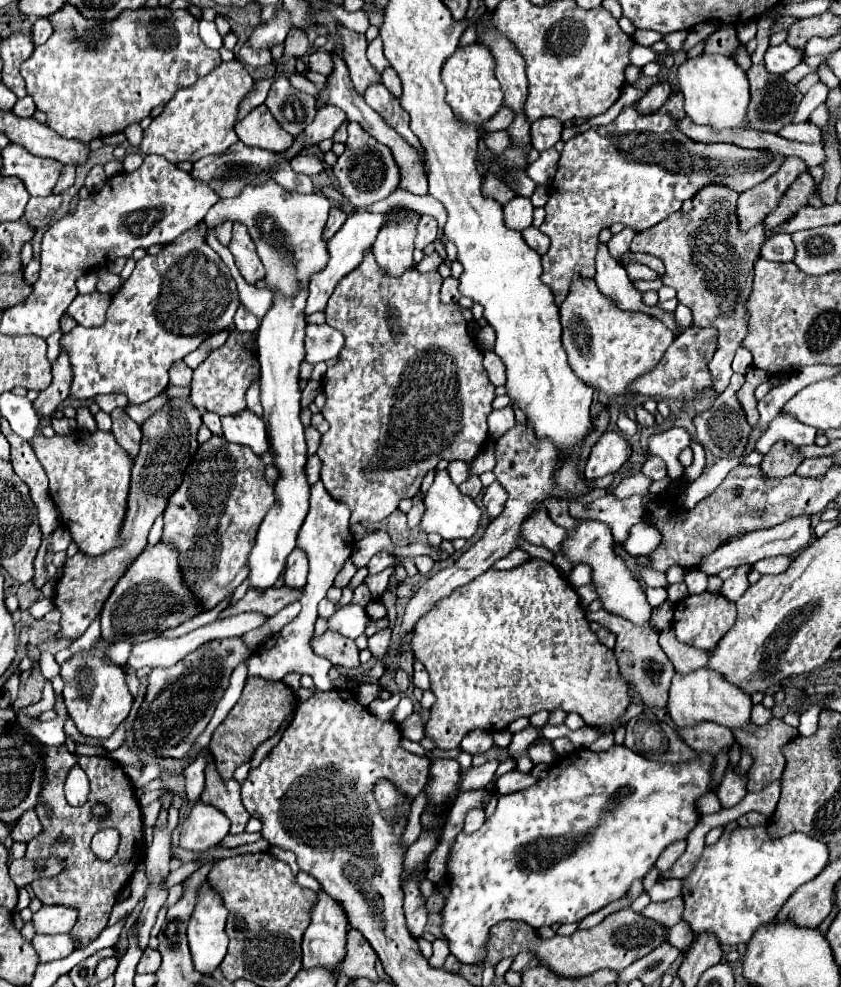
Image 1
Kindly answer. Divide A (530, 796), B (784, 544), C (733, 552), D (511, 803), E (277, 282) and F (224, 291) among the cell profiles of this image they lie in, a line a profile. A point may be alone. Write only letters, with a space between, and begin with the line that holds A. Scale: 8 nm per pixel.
A D
B C
E
F

